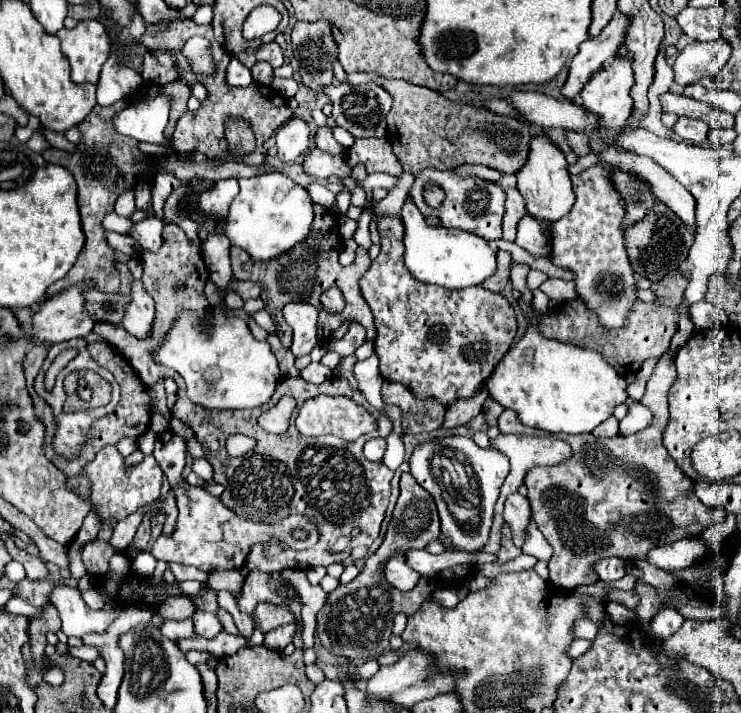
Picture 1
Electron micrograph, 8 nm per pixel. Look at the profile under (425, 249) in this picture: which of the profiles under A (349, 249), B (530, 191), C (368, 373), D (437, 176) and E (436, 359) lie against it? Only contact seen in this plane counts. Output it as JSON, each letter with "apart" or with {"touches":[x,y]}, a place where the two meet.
{"A":"apart","B":"apart","C":"apart","D":{"touches":[466,230]},"E":{"touches":[417,278]}}

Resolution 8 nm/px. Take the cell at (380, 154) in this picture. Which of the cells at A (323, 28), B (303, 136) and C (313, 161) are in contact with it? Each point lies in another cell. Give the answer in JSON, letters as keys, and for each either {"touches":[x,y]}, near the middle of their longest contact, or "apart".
{"A":"apart","B":"apart","C":{"touches":[347,163]}}

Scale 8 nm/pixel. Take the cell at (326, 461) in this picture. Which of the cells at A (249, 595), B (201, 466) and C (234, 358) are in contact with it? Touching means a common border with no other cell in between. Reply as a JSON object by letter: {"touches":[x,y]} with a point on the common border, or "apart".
{"A":{"touches":[259,570]},"B":{"touches":[211,465]},"C":{"touches":[213,408]}}

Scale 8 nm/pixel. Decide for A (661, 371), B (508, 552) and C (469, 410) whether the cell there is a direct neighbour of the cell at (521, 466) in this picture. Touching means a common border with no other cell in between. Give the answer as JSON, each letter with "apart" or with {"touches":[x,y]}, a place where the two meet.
{"A":{"touches":[553,464]},"B":{"touches":[501,537]},"C":"apart"}

